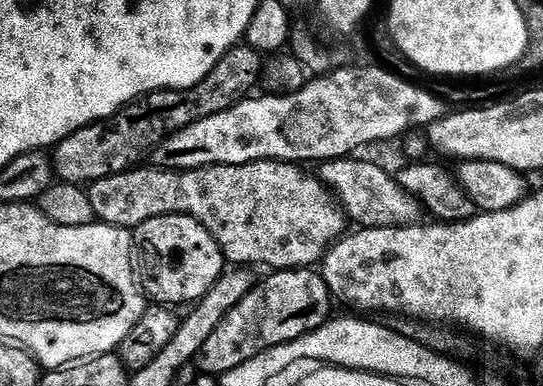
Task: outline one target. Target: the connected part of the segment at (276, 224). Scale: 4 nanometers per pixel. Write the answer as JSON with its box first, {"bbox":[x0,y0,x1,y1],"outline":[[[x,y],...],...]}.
{"bbox":[86,160,346,270],"outline":[[[255,160],[249,164],[211,164],[205,168],[162,168],[159,166],[133,166],[126,172],[112,172],[106,178],[93,180],[87,185],[86,191],[89,196],[90,205],[93,206],[95,219],[101,224],[113,224],[119,228],[135,230],[142,222],[150,222],[150,218],[159,216],[192,216],[218,242],[222,250],[225,261],[232,266],[257,266],[256,264],[269,264],[269,269],[283,270],[285,268],[312,268],[323,261],[325,252],[345,235],[344,220],[346,213],[339,203],[334,199],[333,193],[320,182],[315,175],[307,176],[303,172],[303,167],[297,166],[292,162],[279,160]]]}

